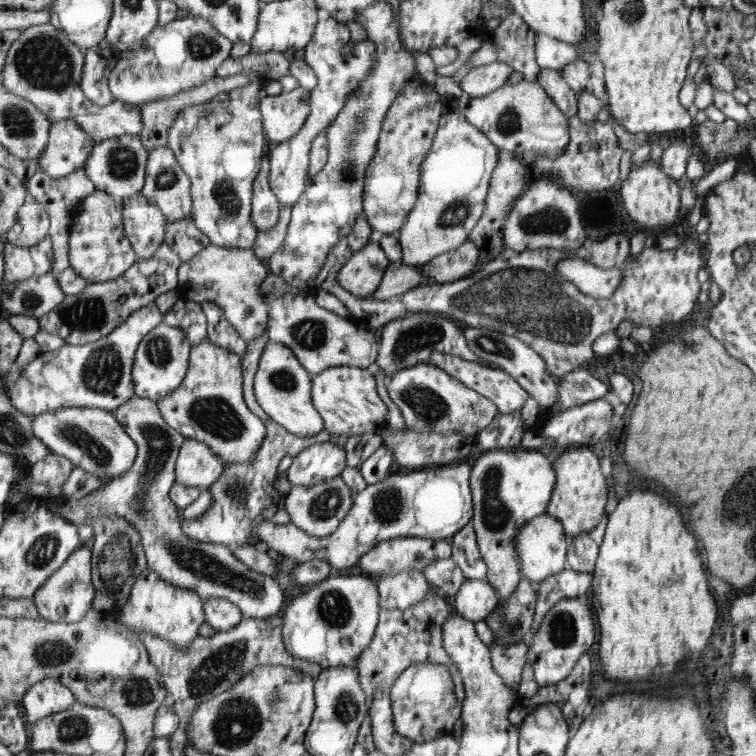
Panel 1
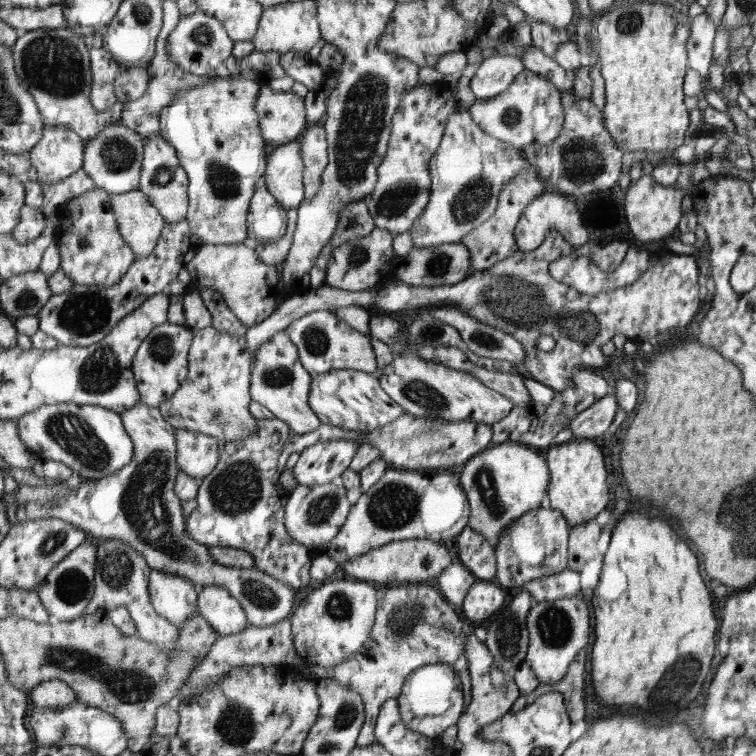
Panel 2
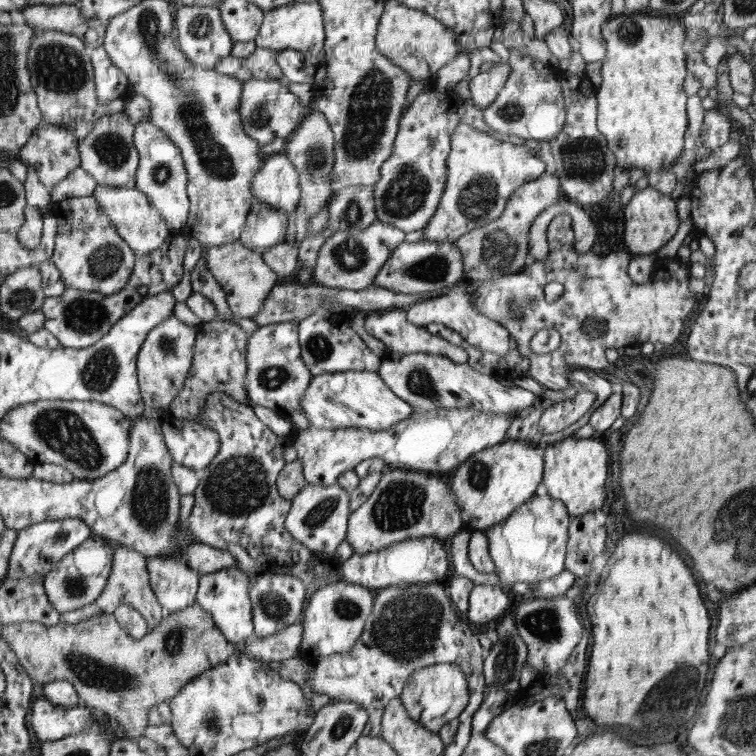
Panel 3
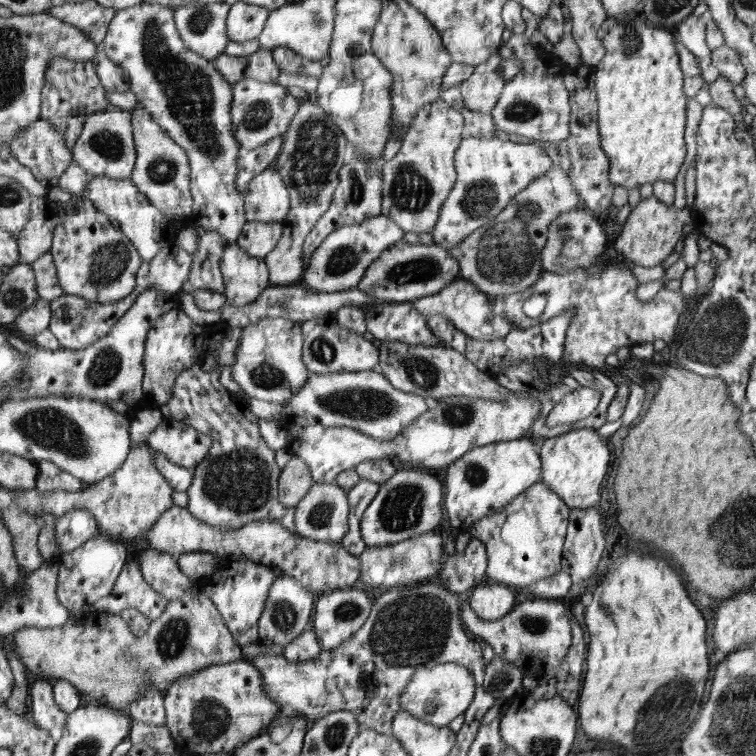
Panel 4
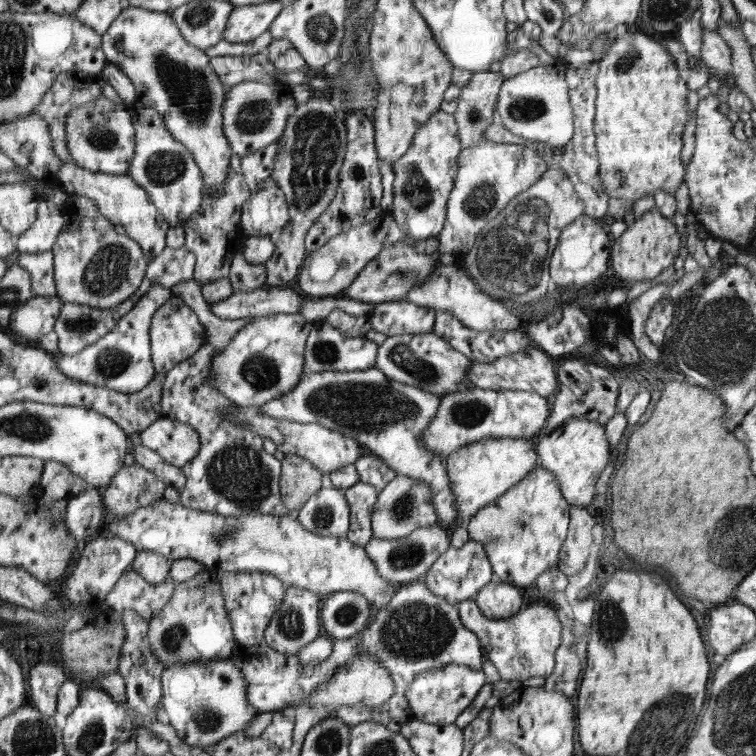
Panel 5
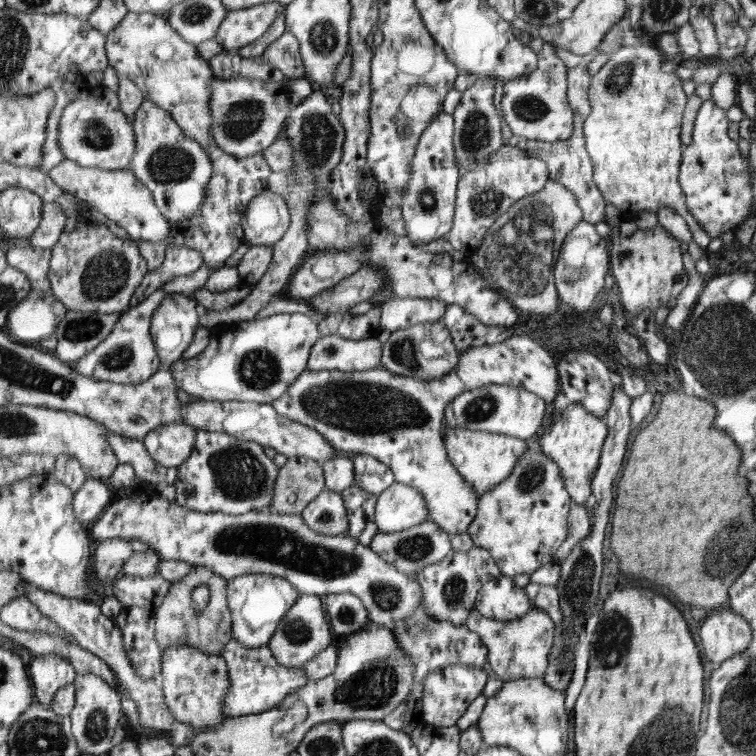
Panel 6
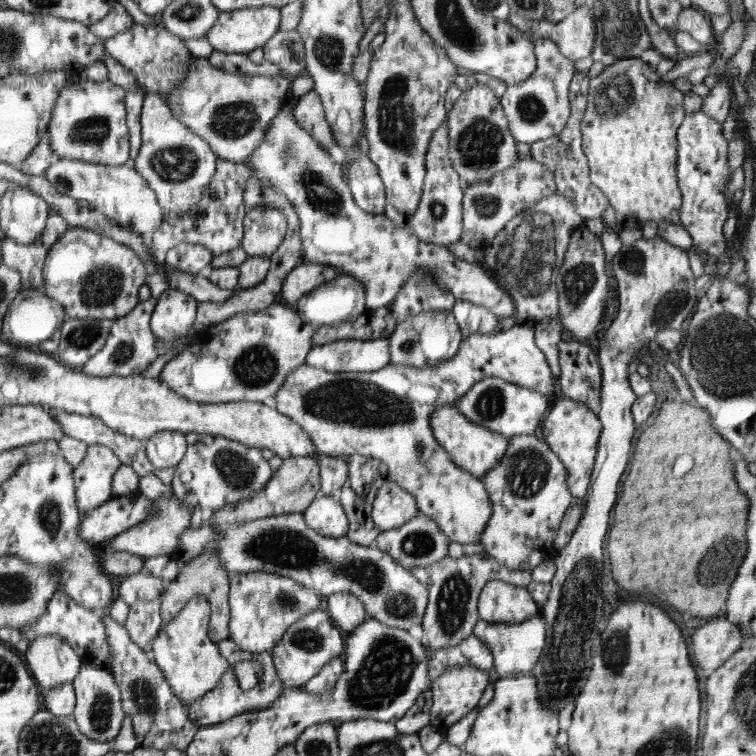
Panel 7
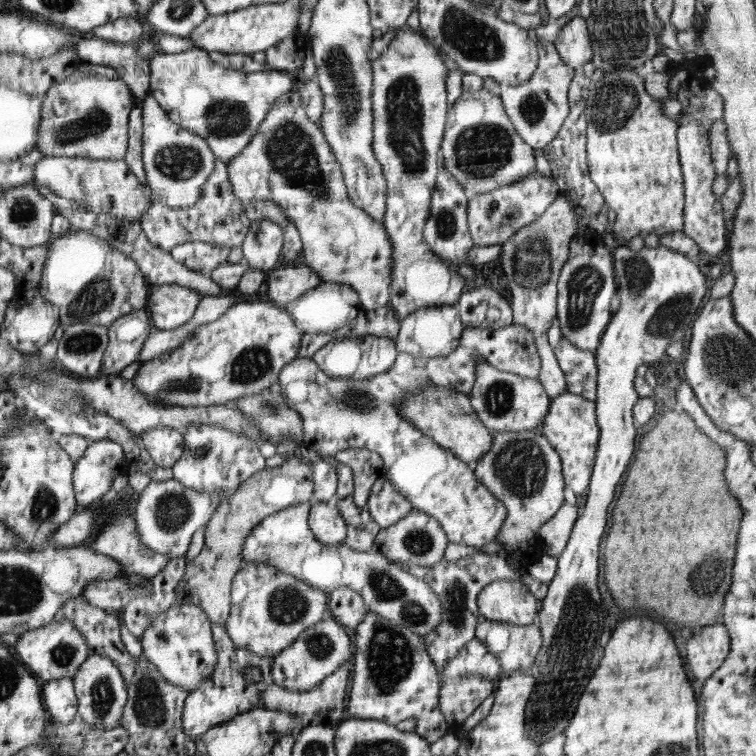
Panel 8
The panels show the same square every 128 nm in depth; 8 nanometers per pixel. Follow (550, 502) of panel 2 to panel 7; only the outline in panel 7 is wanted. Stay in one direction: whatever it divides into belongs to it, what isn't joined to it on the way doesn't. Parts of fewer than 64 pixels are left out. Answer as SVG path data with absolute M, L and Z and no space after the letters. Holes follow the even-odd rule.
M559 397L551 406L550 414L542 426L545 441L549 443L550 449L557 454L558 458L566 465L568 471L568 482L573 495L585 498L589 492L590 477L596 465L598 441L602 434L602 423L599 422L597 414L591 410L586 403L574 399Z

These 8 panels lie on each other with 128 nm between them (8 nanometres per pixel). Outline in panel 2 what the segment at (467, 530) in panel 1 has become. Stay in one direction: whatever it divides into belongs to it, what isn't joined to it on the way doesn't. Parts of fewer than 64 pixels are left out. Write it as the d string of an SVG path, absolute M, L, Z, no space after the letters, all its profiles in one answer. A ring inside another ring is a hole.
M466 526L466 529L462 530L456 539L461 565L478 580L495 580L497 571L495 547L486 541L486 537Z

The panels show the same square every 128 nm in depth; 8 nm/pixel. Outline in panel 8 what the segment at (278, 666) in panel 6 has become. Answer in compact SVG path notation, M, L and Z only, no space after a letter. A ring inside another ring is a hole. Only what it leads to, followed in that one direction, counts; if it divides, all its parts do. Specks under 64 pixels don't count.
M213 623L213 641L216 643L218 662L214 665L212 676L202 681L200 687L189 692L182 713L184 734L193 740L204 734L214 725L229 721L232 717L242 714L246 709L259 708L262 704L262 693L266 687L274 684L271 674L272 658L246 651L236 646L226 627L222 623ZM244 666L256 666L262 672L259 682L245 683Z

